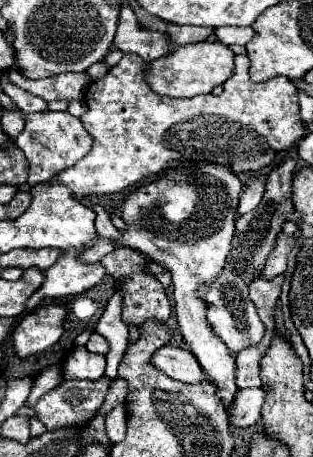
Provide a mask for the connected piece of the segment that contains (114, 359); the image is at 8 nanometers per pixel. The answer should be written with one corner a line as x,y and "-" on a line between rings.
120,287
116,289
116,293
110,297
98,325
96,325
96,331
108,339
110,343
110,353
106,355
106,361
108,361
108,367
106,367
106,377
108,379
114,379
116,377
116,371
118,371
118,365
128,349
128,327
126,323
120,319
120,303
122,303
122,291

